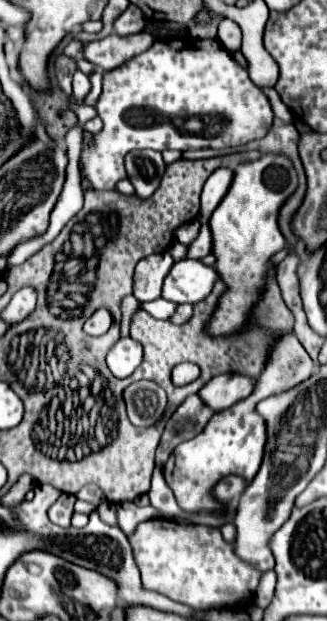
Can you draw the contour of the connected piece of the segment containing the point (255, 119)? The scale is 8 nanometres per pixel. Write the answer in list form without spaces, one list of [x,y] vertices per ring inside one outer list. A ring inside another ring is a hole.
[[[166,39],[154,41],[154,45],[122,63],[114,71],[106,73],[106,83],[100,99],[94,105],[98,117],[104,121],[100,133],[82,143],[82,173],[94,189],[116,189],[116,183],[126,179],[124,157],[132,149],[222,149],[242,145],[254,139],[262,139],[272,125],[272,107],[262,89],[258,89],[246,69],[230,55],[228,49],[216,39]]]

